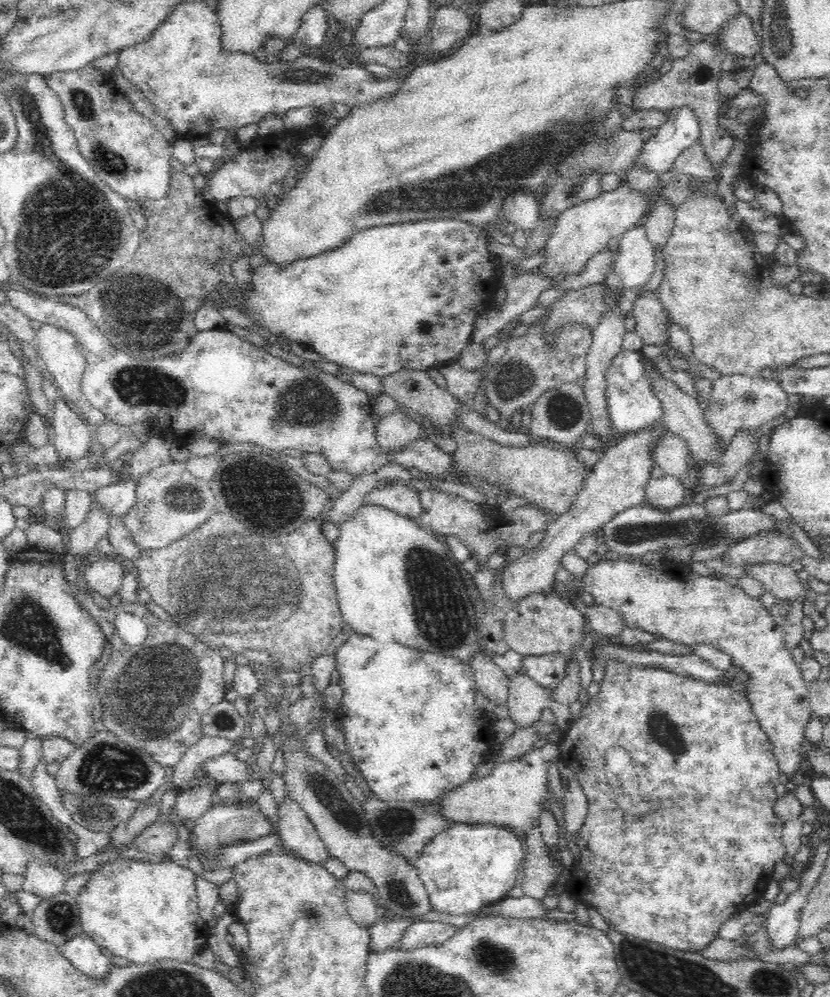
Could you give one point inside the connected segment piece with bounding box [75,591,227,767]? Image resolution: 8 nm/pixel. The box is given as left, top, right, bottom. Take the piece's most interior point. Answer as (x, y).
(153, 696)

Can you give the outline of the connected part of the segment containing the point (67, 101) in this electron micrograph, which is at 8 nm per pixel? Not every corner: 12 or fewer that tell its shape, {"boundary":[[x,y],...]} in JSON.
{"boundary":[[90,63],[45,81],[100,179],[168,194],[172,141]]}

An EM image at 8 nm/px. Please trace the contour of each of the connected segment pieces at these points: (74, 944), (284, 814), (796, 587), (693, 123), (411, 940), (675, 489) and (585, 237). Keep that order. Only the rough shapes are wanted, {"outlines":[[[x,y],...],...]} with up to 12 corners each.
{"outlines":[[[84,932],[59,950],[92,980],[104,980],[111,961]],[[301,805],[278,806],[278,836],[296,857],[325,866],[331,855]],[[764,562],[743,568],[777,599],[806,602],[792,566]],[[689,106],[672,108],[633,166],[669,171],[700,138]],[[414,922],[395,946],[416,950],[446,942],[458,932],[452,924]],[[664,474],[648,481],[645,503],[676,508],[689,493]],[[627,181],[571,206],[536,271],[580,274],[644,221],[649,193]]]}

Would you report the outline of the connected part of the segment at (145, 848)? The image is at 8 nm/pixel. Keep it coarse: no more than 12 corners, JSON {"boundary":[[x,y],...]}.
{"boundary":[[156,822],[135,839],[138,851],[168,854],[178,838],[174,822]]}

